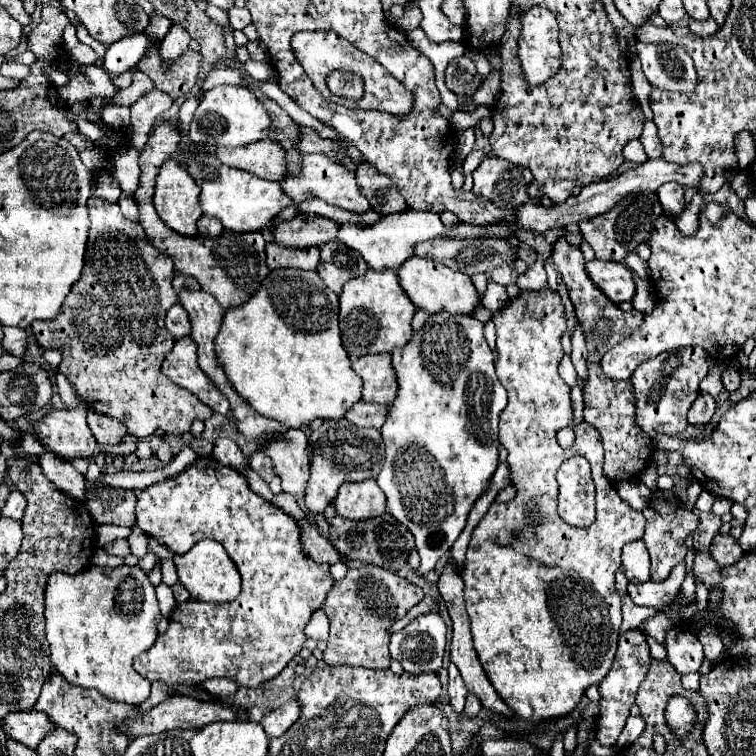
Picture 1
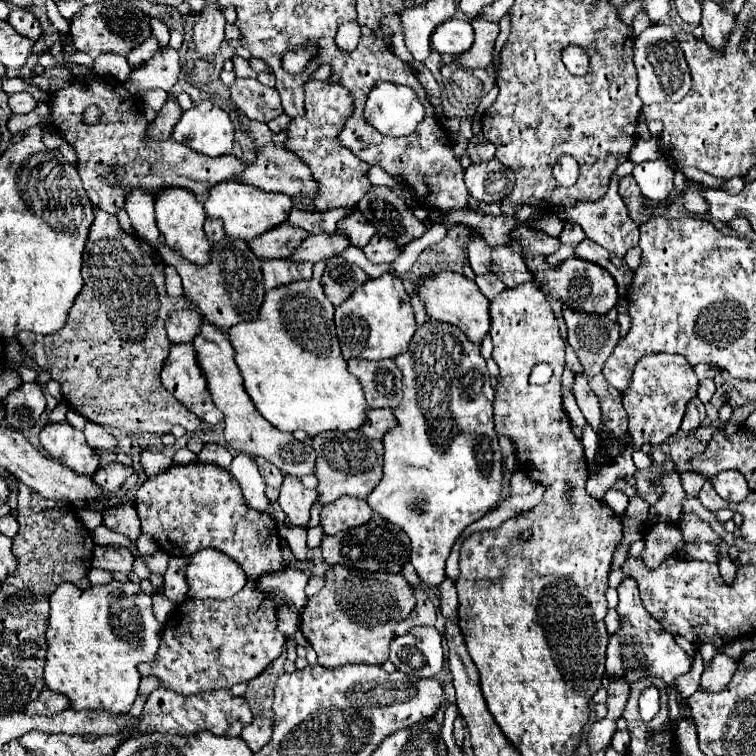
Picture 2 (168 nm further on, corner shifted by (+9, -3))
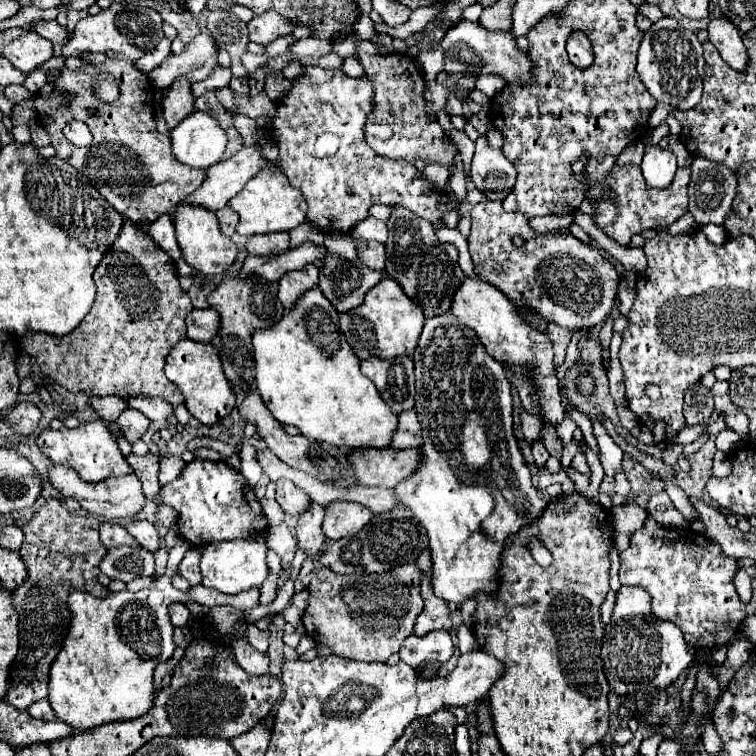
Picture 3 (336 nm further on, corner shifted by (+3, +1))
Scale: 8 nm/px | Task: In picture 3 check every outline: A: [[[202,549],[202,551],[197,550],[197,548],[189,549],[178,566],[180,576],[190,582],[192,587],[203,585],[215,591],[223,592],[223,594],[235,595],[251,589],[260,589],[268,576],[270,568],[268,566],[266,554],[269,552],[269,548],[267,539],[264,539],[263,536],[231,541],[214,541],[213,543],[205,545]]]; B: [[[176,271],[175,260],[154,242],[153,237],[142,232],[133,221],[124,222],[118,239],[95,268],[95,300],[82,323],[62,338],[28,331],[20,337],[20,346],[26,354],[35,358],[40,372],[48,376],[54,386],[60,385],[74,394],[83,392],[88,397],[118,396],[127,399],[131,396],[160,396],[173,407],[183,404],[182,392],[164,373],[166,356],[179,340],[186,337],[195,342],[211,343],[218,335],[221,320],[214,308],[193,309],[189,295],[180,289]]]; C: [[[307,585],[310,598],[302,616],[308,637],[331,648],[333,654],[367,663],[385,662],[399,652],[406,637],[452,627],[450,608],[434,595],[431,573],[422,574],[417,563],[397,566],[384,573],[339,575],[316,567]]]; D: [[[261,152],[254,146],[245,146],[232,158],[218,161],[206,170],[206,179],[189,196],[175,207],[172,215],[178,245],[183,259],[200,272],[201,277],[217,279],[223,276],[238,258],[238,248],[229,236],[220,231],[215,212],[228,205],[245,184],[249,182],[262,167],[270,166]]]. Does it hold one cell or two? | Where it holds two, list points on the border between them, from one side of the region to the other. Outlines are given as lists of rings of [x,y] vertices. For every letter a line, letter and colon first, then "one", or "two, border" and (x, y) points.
A: two, border (201, 551), (199, 561), (202, 577), (201, 584)
B: two, border (193, 309), (185, 318), (187, 336)
C: two, border (422, 574), (420, 576), (420, 595), (423, 607), (414, 621), (413, 634)
D: two, border (181, 204), (200, 205), (214, 213)

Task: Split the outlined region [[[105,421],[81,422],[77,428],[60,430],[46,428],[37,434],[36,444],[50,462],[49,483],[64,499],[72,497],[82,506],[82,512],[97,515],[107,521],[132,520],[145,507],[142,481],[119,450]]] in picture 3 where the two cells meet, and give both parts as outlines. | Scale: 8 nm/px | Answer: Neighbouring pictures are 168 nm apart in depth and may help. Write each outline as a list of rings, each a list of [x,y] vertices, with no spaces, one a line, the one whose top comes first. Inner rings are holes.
[[[100,420],[81,422],[77,428],[73,429],[66,427],[60,430],[46,428],[37,434],[36,444],[38,444],[40,452],[52,462],[52,465],[69,466],[78,472],[83,481],[97,483],[109,477],[120,477],[134,473],[131,464],[128,464],[126,457],[119,450],[111,431],[110,424]]]
[[[52,465],[47,477],[52,487],[57,489],[64,499],[72,497],[82,506],[82,512],[89,515],[97,515],[107,521],[120,519],[132,520],[145,507],[147,498],[144,496],[142,481],[137,474],[127,474],[120,477],[109,477],[97,483],[88,483],[80,479],[74,468],[63,465]]]

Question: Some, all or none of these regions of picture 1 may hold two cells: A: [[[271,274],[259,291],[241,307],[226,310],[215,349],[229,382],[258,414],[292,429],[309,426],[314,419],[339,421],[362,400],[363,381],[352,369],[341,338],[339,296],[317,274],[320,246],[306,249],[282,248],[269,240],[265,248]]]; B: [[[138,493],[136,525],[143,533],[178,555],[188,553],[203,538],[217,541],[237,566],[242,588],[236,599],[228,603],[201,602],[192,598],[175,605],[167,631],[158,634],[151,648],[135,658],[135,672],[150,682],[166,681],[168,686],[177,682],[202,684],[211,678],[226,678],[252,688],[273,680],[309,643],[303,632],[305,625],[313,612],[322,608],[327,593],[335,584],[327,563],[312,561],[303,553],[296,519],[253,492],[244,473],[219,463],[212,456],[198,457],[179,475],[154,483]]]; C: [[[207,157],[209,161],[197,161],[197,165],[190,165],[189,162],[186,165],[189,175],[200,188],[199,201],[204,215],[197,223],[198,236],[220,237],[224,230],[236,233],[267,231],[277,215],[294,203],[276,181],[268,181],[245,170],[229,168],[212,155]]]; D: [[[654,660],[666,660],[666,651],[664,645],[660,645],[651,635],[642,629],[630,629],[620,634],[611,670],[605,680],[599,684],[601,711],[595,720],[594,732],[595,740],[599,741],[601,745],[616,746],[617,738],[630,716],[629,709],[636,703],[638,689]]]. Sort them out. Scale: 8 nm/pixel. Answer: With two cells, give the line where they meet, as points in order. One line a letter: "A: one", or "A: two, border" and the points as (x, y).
A: two, border (272, 270), (285, 267), (316, 270)
B: one
C: two, border (204, 214), (215, 216), (224, 229)
D: two, border (641, 629), (640, 631), (644, 635), (649, 647), (649, 655), (653, 660)

